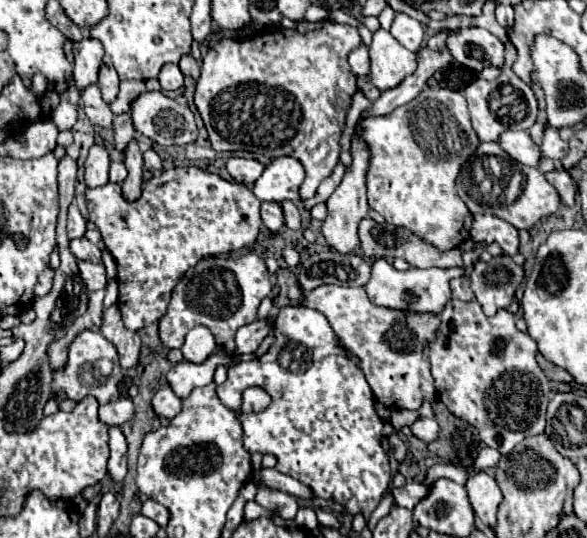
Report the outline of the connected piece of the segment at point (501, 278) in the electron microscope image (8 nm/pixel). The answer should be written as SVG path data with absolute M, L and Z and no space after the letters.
M508 255L494 257L490 263L478 261L470 273L470 279L482 311L486 315L494 315L498 309L506 309L512 303L522 277L522 267Z

